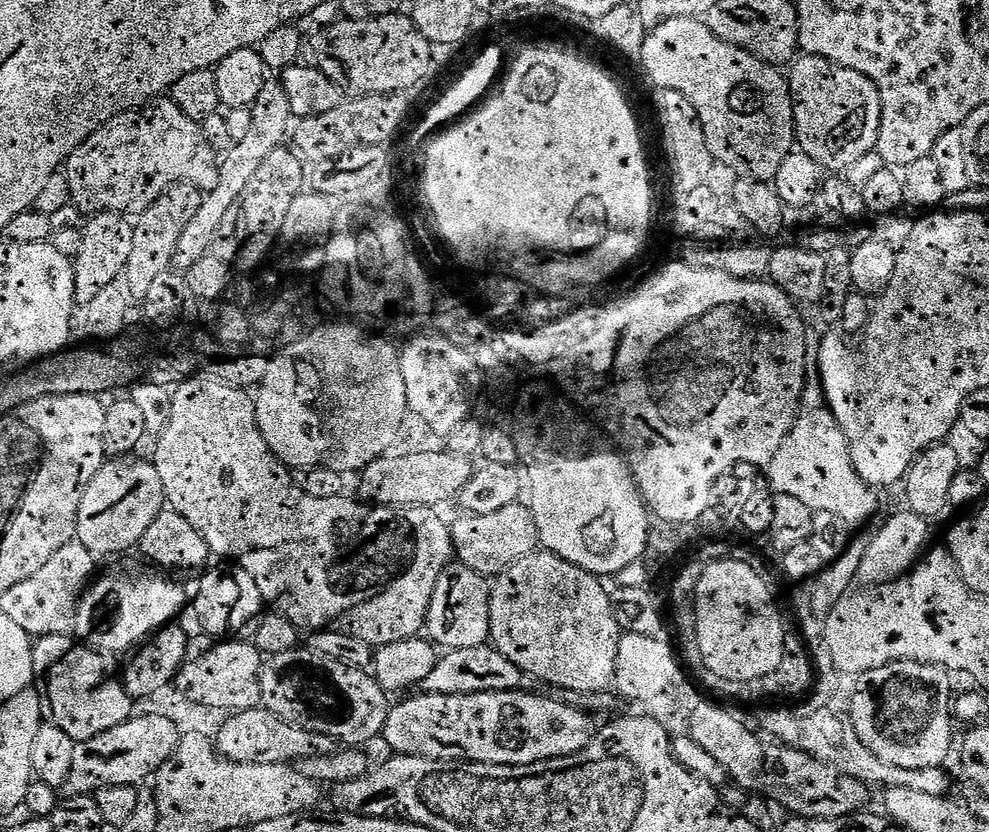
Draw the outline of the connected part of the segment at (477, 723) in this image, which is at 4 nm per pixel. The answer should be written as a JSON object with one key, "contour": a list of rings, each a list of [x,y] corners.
{"contour":[[[530,691],[458,693],[453,696],[440,693],[409,695],[404,698],[409,700],[401,704],[393,703],[389,707],[382,740],[398,756],[466,760],[470,764],[537,764],[543,760],[572,756],[592,741],[593,717],[588,712],[564,703],[563,699],[551,700],[548,696],[535,696]]]}

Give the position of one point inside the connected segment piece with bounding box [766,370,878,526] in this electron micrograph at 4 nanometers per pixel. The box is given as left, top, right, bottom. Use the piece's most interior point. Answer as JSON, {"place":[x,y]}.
{"place":[813,464]}

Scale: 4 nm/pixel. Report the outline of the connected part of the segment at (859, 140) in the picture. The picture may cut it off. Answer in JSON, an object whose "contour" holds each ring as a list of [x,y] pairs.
{"contour":[[[797,55],[791,61],[791,68],[787,78],[792,92],[795,143],[799,151],[810,154],[810,158],[814,158],[824,170],[848,168],[863,156],[871,157],[876,151],[882,114],[876,83],[858,70],[821,56]]]}

